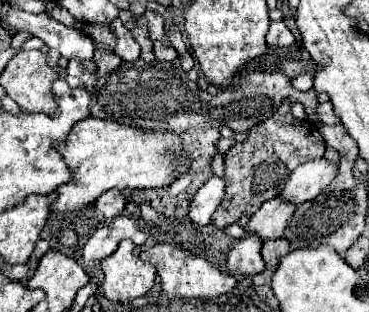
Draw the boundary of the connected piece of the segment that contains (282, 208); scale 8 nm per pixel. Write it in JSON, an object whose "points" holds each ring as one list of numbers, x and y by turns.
{"points":[[281,195,273,197,273,199,265,201,261,205,261,209,251,217,251,221,247,225,247,231,253,231,253,233,261,235,263,241,281,239,289,219,295,213,295,209,297,209,297,205,289,203]]}

